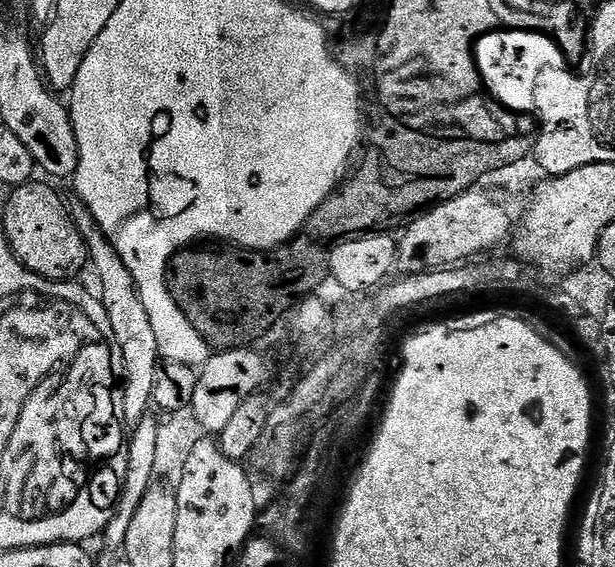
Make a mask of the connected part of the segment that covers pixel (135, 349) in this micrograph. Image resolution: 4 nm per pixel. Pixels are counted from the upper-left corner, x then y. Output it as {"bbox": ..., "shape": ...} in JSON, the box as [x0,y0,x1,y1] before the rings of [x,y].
{"bbox":[68,200,161,424],"shape":[[[79,200],[68,203],[69,215],[81,238],[85,242],[87,262],[97,273],[97,282],[103,284],[101,303],[107,312],[107,320],[111,320],[111,332],[115,332],[115,340],[119,344],[119,352],[123,352],[123,412],[129,424],[141,422],[150,411],[153,397],[151,387],[155,385],[155,364],[161,358],[159,346],[155,340],[155,332],[151,332],[151,322],[147,310],[143,308],[137,296],[137,285],[121,257],[113,251],[113,246],[105,241],[103,232],[95,224],[95,216]]]}

